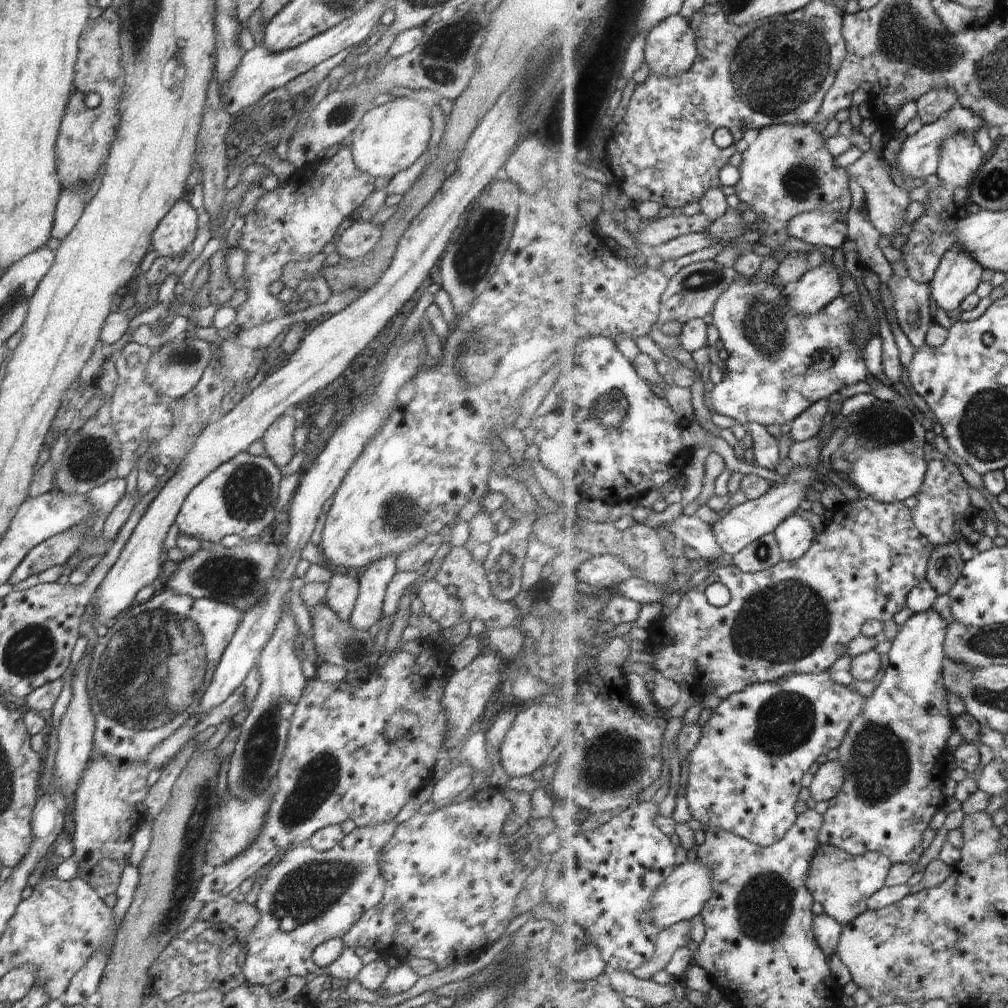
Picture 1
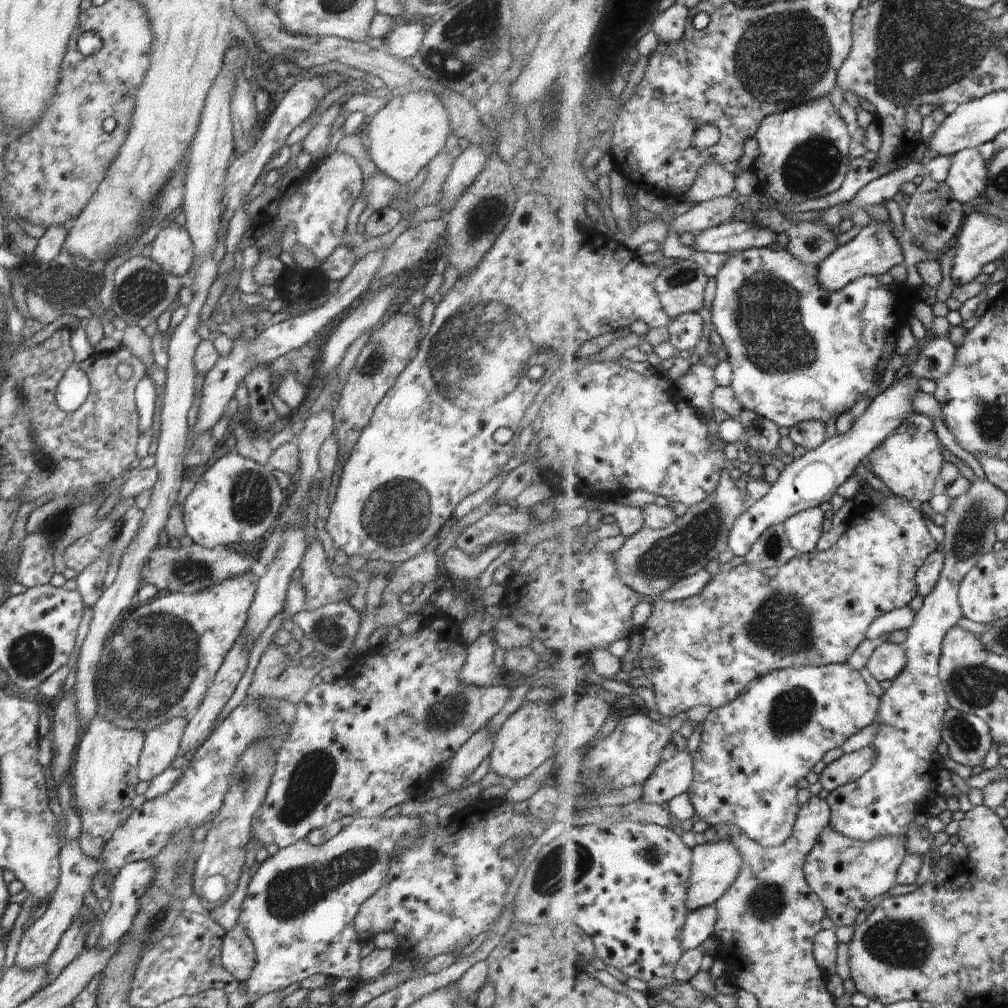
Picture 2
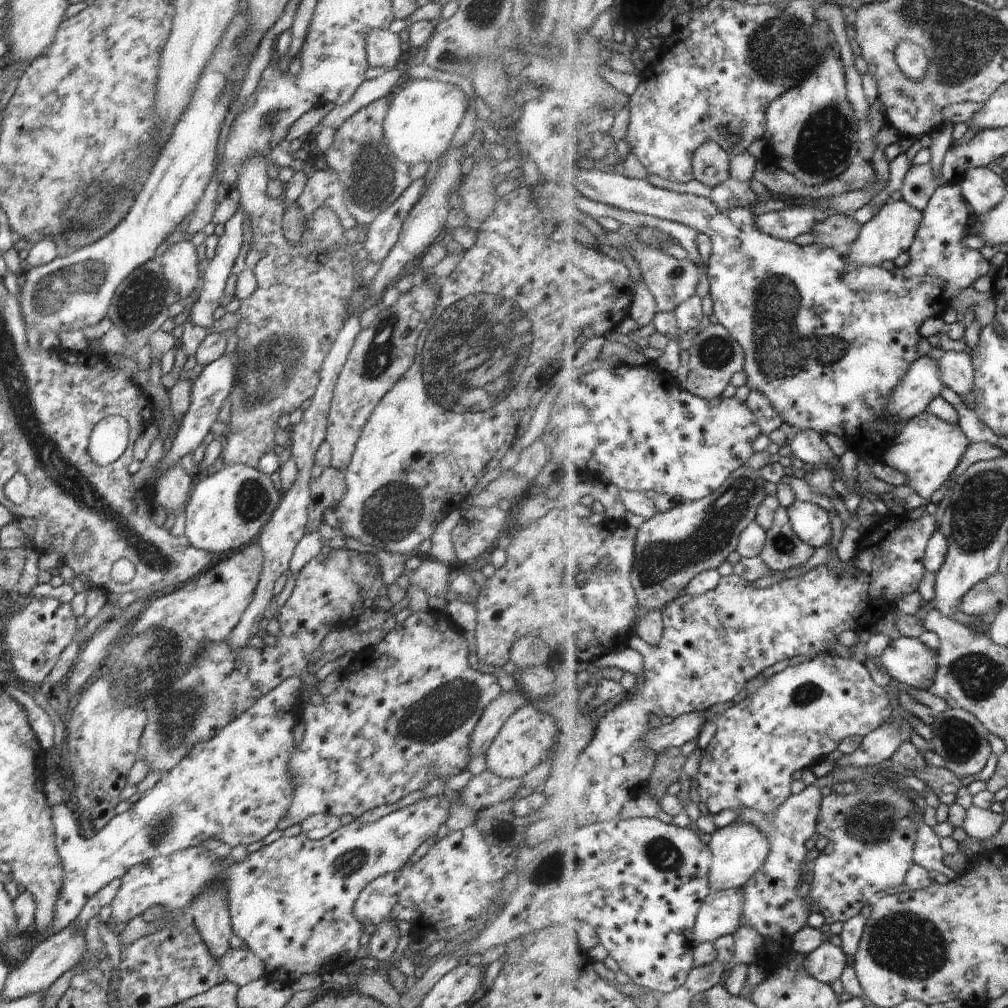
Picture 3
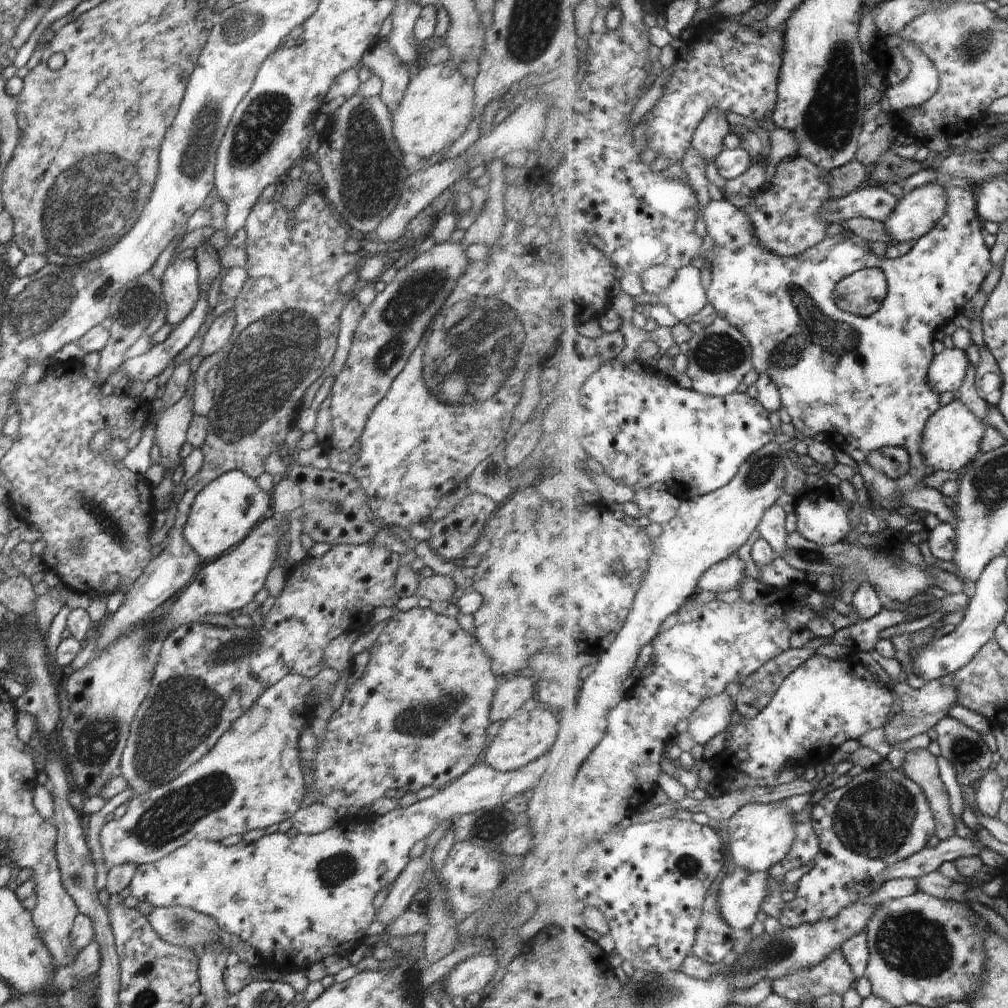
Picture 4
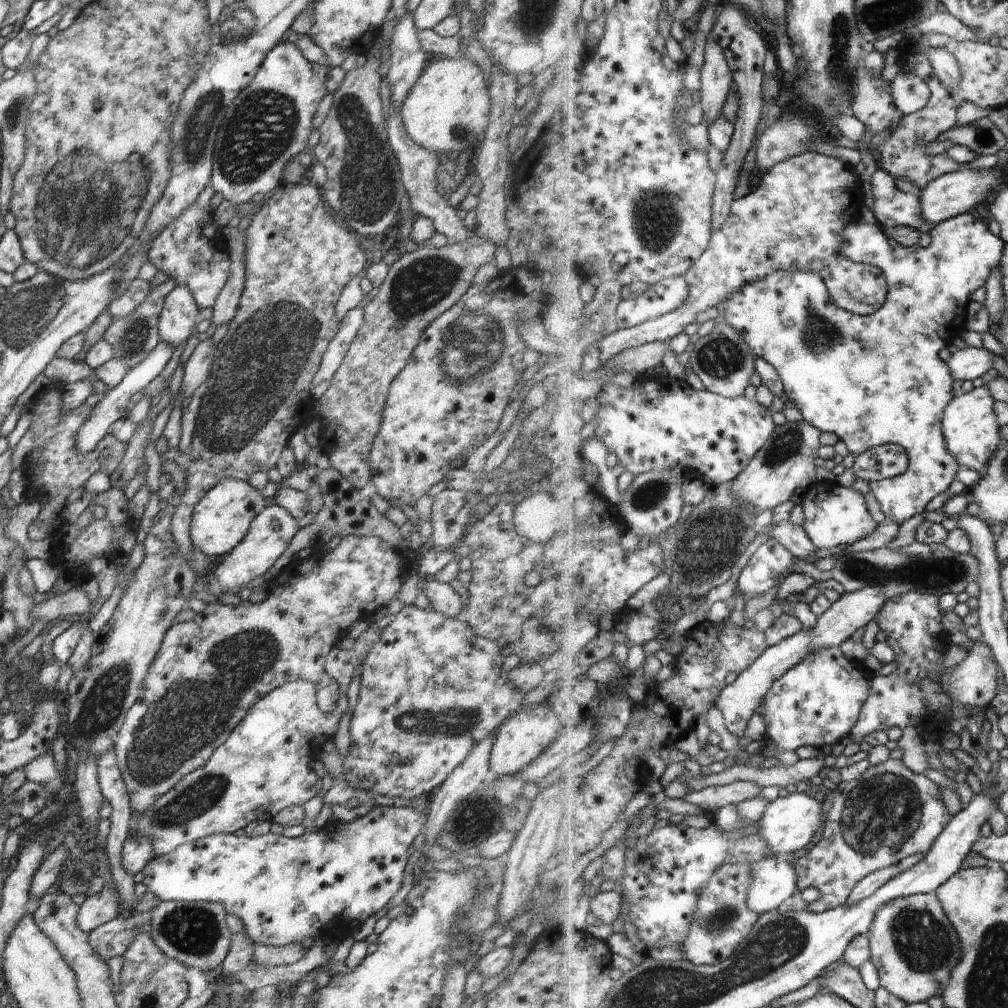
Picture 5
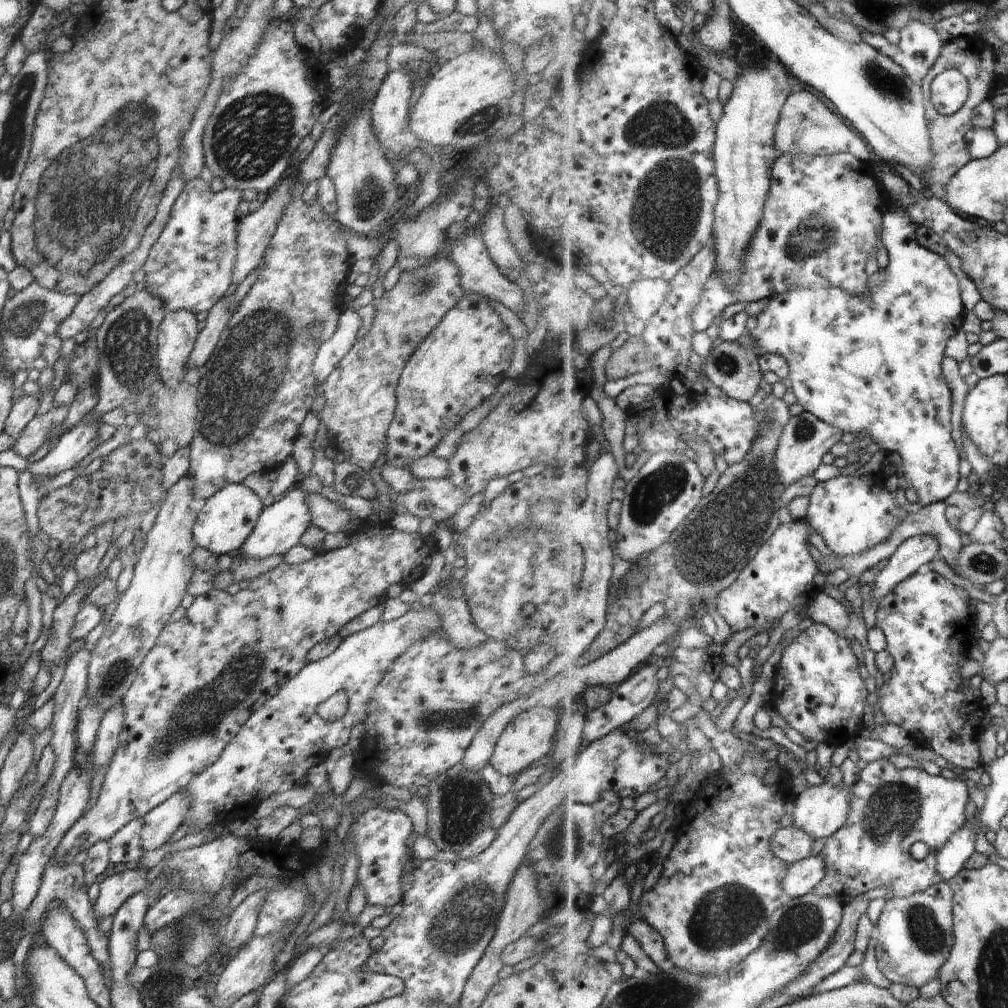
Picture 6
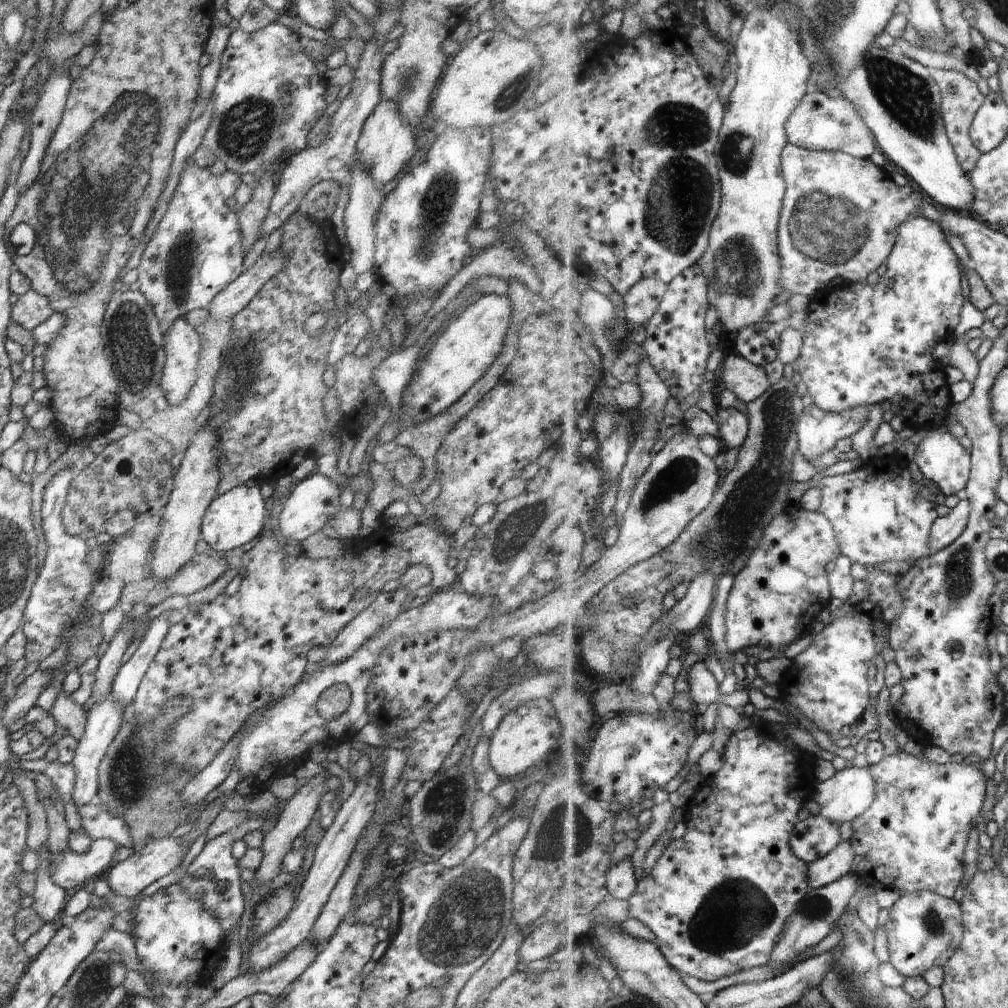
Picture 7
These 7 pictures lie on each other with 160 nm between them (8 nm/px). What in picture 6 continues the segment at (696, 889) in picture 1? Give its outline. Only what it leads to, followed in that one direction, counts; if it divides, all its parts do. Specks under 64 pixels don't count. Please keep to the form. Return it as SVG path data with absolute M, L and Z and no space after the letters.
M843 781L835 786L826 782L809 786L806 791L797 796L793 813L794 825L806 829L815 839L832 837L848 822L851 815L854 789L854 786Z

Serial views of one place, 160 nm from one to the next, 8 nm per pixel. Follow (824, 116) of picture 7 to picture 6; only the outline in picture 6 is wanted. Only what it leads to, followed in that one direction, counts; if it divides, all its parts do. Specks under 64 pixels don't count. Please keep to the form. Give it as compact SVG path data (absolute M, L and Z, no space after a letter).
M812 90L794 93L786 103L781 123L778 125L776 144L779 151L790 154L811 154L812 156L852 153L860 160L871 164L883 160L872 148L866 137L859 131L852 130L844 117L830 110L830 106Z

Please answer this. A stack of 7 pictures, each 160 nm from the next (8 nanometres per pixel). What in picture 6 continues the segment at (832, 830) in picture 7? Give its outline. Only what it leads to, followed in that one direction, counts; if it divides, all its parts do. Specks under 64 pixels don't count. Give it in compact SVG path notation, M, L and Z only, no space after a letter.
M791 825L780 829L773 840L775 853L790 865L812 857L816 839L802 827Z

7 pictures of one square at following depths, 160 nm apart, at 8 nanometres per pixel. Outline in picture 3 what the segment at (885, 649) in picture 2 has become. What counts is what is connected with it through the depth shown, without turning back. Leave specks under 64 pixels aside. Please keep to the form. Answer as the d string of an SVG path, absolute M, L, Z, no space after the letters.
M903 636L893 640L880 657L888 672L900 683L927 690L934 686L940 658L940 652L930 648L922 639Z

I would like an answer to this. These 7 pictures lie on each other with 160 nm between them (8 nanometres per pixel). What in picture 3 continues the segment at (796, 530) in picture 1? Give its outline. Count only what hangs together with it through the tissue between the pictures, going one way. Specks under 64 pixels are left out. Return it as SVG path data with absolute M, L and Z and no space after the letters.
M798 501L789 507L797 533L814 548L826 546L834 536L832 516L828 510L811 502Z

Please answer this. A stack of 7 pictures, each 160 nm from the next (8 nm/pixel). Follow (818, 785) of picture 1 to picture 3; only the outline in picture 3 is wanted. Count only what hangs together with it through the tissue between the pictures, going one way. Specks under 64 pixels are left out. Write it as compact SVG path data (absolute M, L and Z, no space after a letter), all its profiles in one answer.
M908 721L901 725L898 723L883 724L863 739L858 750L834 764L834 769L846 768L850 765L876 766L891 759L902 748L902 745L906 744L906 741L910 741L912 734L914 734L914 728Z

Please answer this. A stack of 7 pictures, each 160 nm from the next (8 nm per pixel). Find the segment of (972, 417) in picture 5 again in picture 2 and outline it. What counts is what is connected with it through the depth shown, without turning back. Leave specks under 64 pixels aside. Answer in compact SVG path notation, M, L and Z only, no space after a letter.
M914 412L881 447L876 448L868 458L874 474L897 495L923 502L941 489L940 474L948 462L944 445L938 438L933 418L924 413Z

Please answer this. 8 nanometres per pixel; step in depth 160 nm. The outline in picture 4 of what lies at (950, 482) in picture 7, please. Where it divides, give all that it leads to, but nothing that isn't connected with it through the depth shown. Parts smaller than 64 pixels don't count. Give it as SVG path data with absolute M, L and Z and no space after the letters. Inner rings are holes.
M961 180L946 181L946 184L944 185L946 185L949 190L948 198L950 199L950 206L948 214L946 214L945 218L937 224L937 227L934 228L932 232L929 232L928 235L923 236L916 242L909 253L903 257L897 258L888 258L886 255L878 255L876 252L872 252L872 244L870 244L872 241L857 235L852 232L852 230L847 230L845 233L840 234L833 231L827 239L824 239L820 244L817 244L814 248L807 250L805 253L795 257L783 257L766 249L765 246L761 244L761 241L757 239L756 225L753 224L753 217L749 215L748 208L737 208L732 202L728 202L728 200L725 199L723 201L711 201L705 208L704 213L699 213L699 216L705 219L708 226L708 232L712 238L714 238L716 247L719 248L717 264L714 266L712 272L712 282L707 289L711 309L715 310L718 316L727 318L730 321L730 324L738 327L748 337L748 340L753 346L756 372L760 375L762 373L770 373L771 377L778 383L783 394L784 407L788 410L794 426L796 426L798 430L802 430L807 436L808 441L819 438L830 438L832 441L842 443L842 449L856 461L859 472L863 475L865 486L873 497L872 504L875 505L876 508L886 508L891 513L897 508L900 508L900 506L903 506L897 499L900 499L907 491L930 487L928 484L929 477L935 473L935 468L931 467L931 464L925 457L923 442L930 419L932 419L942 408L942 394L938 389L935 389L930 385L929 382L929 370L936 358L936 352L934 352L936 332L938 332L942 326L952 323L952 320L954 320L958 314L962 313L964 306L980 292L982 284L986 282L986 278L988 278L988 274L992 272L993 266L993 249L988 248L984 232L982 232L984 221L978 210L977 188L974 188L974 184L970 186L967 181ZM876 267L883 268L886 271L889 280L889 295L886 302L883 304L883 307L876 314L869 317L861 317L860 315L846 312L836 300L838 283L842 282L848 275L853 275L855 272L861 271L862 269ZM884 447L906 447L912 455L912 458L910 458L910 464L912 464L910 473L906 474L906 476L902 476L902 478L894 480L884 473L876 472L876 470L869 465L867 456L874 451L877 451L879 448Z

